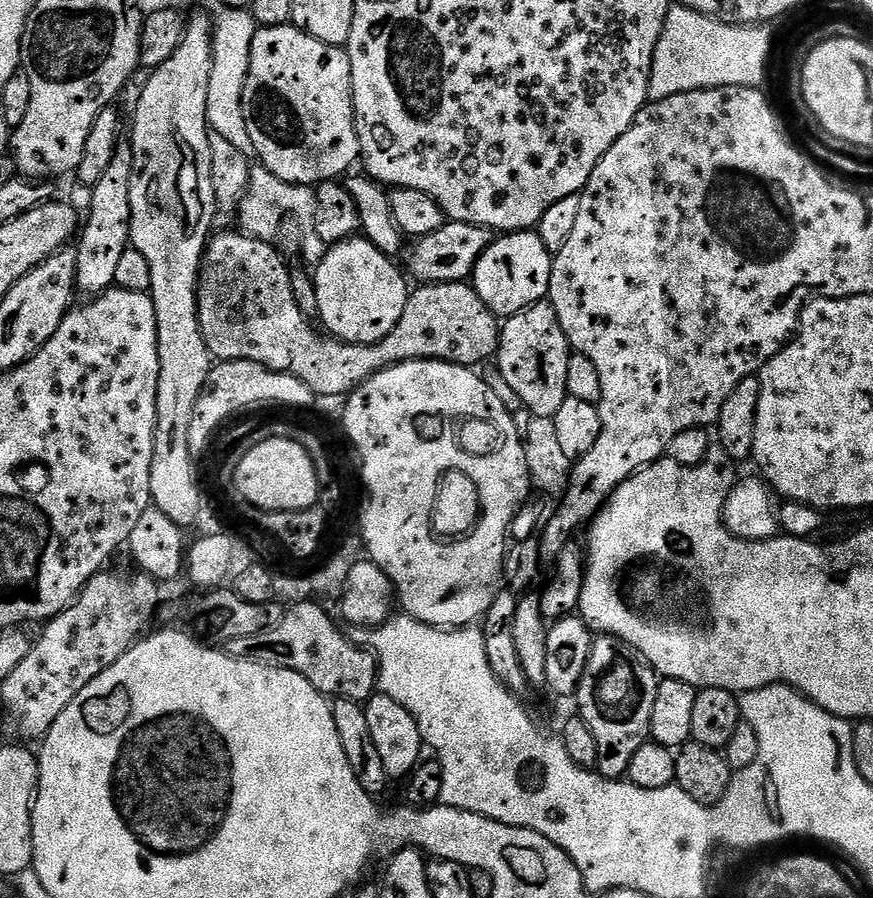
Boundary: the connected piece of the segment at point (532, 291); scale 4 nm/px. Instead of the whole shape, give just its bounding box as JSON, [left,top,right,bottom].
[470,230,554,318]

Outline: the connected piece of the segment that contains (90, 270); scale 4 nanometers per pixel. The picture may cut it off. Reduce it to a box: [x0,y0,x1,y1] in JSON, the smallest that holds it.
[76,142,134,298]

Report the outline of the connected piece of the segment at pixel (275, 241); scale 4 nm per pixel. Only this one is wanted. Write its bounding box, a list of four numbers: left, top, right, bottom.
[236,164,328,265]

